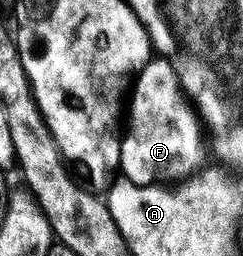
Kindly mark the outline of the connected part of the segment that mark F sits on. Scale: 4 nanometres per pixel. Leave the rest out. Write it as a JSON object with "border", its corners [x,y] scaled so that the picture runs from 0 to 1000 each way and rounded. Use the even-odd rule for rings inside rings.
{"border":[[[687,230],[609,238],[531,352],[514,516],[490,559],[486,672],[568,723],[720,715],[790,688],[835,629],[835,535],[798,438],[737,328],[724,258]]]}

